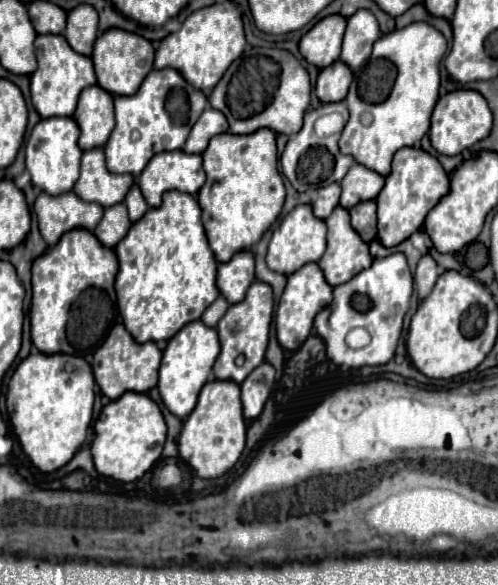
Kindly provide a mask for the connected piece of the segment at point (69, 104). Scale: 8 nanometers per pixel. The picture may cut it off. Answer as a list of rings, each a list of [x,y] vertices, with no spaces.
[[[38,35],[36,37],[36,55],[38,69],[30,75],[30,95],[32,105],[40,113],[40,117],[70,117],[76,111],[78,95],[84,87],[96,85],[96,75],[92,67],[92,59],[76,53],[64,35]]]

